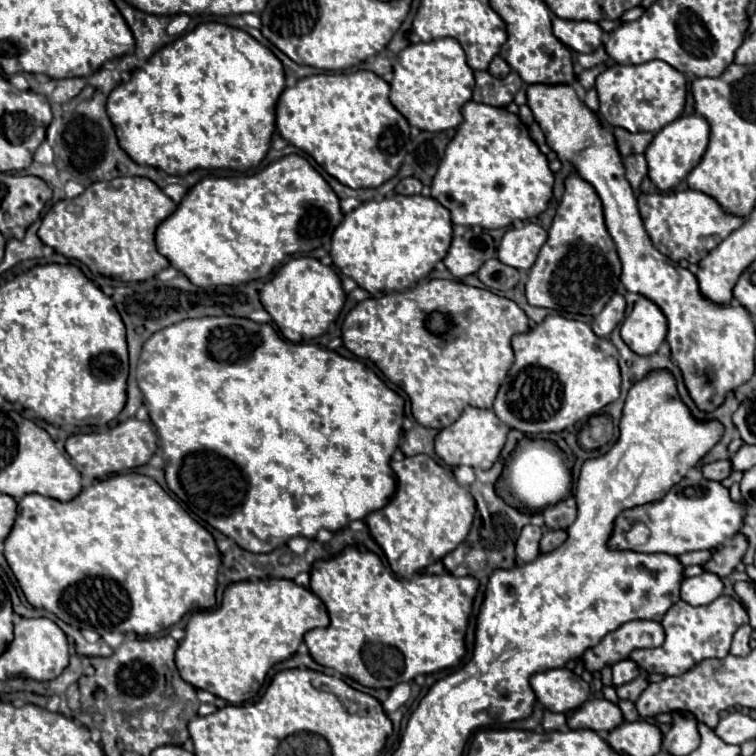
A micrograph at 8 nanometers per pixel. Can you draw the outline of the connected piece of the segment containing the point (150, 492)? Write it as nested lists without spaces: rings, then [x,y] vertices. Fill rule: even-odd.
[[[127,473],[127,475],[113,475],[109,479],[97,481],[89,487],[85,487],[75,499],[71,501],[57,501],[51,497],[43,497],[37,493],[29,493],[19,501],[17,507],[17,519],[15,525],[11,529],[11,533],[5,539],[5,559],[13,571],[13,575],[17,577],[25,599],[37,607],[37,609],[47,609],[49,613],[57,615],[61,621],[65,621],[71,627],[79,627],[79,629],[93,629],[97,633],[105,633],[105,631],[119,631],[119,633],[137,633],[137,635],[155,635],[161,629],[167,629],[175,623],[181,621],[181,617],[189,611],[197,611],[197,609],[211,609],[215,605],[215,589],[217,589],[217,571],[221,565],[221,555],[217,551],[215,539],[211,537],[211,533],[201,527],[197,521],[193,521],[183,507],[171,499],[163,487],[145,475],[139,473]]]

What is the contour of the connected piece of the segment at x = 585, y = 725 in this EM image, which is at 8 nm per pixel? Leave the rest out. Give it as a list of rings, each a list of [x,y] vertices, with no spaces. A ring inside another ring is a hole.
[[[589,699],[579,709],[567,715],[569,729],[591,729],[591,731],[611,731],[623,723],[621,709],[607,699]]]

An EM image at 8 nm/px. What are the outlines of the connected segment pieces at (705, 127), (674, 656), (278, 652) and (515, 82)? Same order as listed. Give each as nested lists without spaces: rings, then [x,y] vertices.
[[[687,115],[687,117],[675,119],[673,123],[665,125],[659,133],[655,133],[653,143],[649,143],[645,151],[647,177],[663,193],[675,189],[689,175],[689,171],[701,161],[707,149],[707,143],[709,143],[709,123],[703,117]]]
[[[717,597],[709,605],[693,607],[685,601],[677,601],[669,611],[665,613],[663,619],[663,629],[665,629],[665,643],[657,649],[641,649],[633,651],[631,659],[645,671],[649,673],[661,673],[661,675],[681,675],[693,663],[699,663],[701,659],[709,657],[725,657],[729,653],[731,637],[737,631],[739,625],[747,623],[747,613],[741,603],[733,597]]]
[[[289,579],[239,581],[223,591],[219,609],[191,615],[175,663],[183,681],[239,705],[259,693],[269,669],[291,657],[307,631],[327,625],[327,609],[309,589]]]
[[[475,71],[473,101],[493,107],[507,107],[523,85],[525,83],[515,71],[511,71],[507,77],[493,77],[489,71]]]

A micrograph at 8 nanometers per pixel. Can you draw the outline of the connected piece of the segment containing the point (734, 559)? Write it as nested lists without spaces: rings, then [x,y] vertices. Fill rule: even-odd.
[[[735,535],[731,541],[727,541],[725,545],[721,545],[717,549],[717,557],[713,555],[707,563],[703,563],[703,569],[707,573],[715,573],[723,579],[733,573],[735,565],[741,561],[745,549],[747,549],[747,539],[743,535]]]

